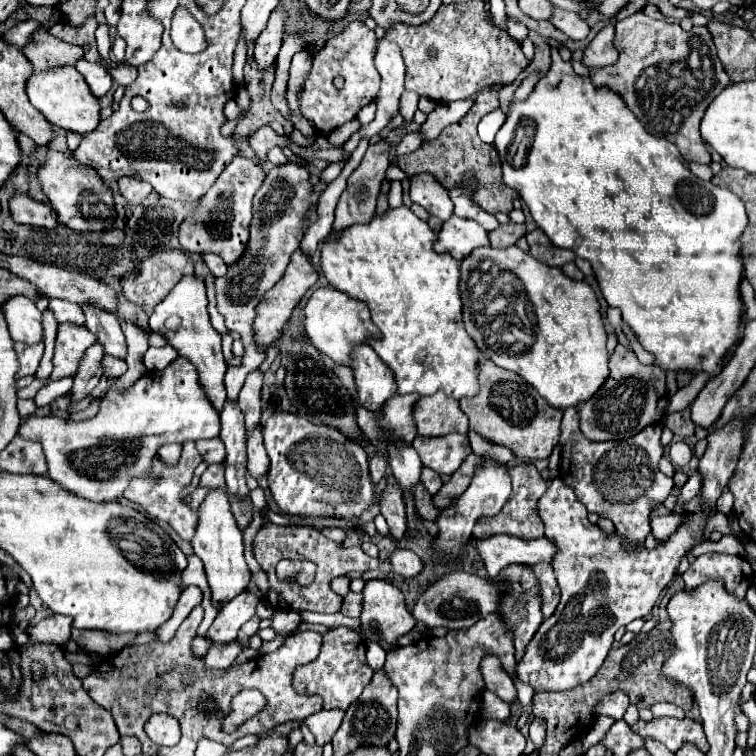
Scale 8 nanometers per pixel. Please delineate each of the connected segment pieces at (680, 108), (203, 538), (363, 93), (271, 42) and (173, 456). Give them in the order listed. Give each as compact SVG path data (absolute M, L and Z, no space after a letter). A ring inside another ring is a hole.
M636 12L616 24L614 44L620 50L618 62L608 68L590 70L592 84L618 92L642 126L650 134L664 136L676 144L684 160L710 164L710 154L702 144L698 126L708 104L730 84L730 78L718 60L708 28L694 26L690 32L684 32L678 24Z
M210 490L206 500L200 504L200 524L196 530L196 536L192 540L194 554L200 556L204 562L208 586L212 592L212 606L220 612L226 602L230 602L234 596L238 596L244 586L250 582L250 570L244 560L244 544L242 544L242 532L236 526L236 520L230 512L230 502L226 492L222 490Z
M350 22L342 32L334 34L324 48L312 54L312 68L304 86L300 90L300 114L308 118L316 130L322 134L332 132L344 122L356 118L358 110L370 104L380 88L380 76L374 68L374 52L376 52L376 36L364 22ZM336 76L344 78L344 88L334 88L332 80Z
M276 8L270 14L270 20L268 20L266 28L258 36L256 46L254 46L254 60L258 62L260 70L268 70L268 66L272 66L276 62L278 50L282 46L284 30L286 30L286 18L288 18L286 10Z
M162 444L158 450L158 456L168 464L176 464L176 460L180 458L180 452L182 452L180 444Z

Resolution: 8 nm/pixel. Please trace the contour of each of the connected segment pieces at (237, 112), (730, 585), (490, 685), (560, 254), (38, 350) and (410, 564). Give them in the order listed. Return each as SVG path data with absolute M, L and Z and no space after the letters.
M235 99L229 100L224 106L224 115L227 120L242 120L244 115Z
M702 554L690 564L690 570L686 570L682 578L686 590L698 588L698 584L704 584L706 580L722 580L724 588L742 600L750 588L750 584L742 584L742 580L750 580L752 570L742 556Z
M486 654L480 662L480 674L482 674L488 690L498 694L504 702L512 704L512 700L516 698L516 688L514 688L512 678L502 668L502 662L498 662L498 656Z
M542 230L528 232L526 240L530 244L530 254L546 266L562 266L566 262L574 262L574 258L576 258L572 250L562 250L562 248L554 246Z
M16 344L16 354L18 354L18 378L22 376L32 376L40 364L40 358L44 354L44 346L42 344L34 344L34 346L26 346L26 344Z
M400 548L392 554L392 570L402 574L404 578L414 578L422 572L424 564L422 560L412 552L412 550L406 550L406 548Z

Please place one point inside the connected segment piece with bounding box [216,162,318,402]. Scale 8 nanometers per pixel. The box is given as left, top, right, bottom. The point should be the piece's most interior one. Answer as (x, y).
(280, 206)

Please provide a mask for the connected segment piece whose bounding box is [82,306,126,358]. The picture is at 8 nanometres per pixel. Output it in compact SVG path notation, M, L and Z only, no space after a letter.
M84 306L82 310L86 316L86 328L106 348L106 354L116 356L116 358L126 358L126 338L122 336L118 318L110 312L98 310L94 306Z

